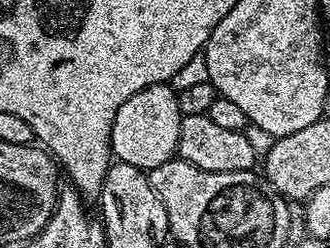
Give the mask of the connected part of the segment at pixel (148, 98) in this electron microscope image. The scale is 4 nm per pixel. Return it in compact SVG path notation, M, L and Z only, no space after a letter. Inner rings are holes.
M158 83L149 89L141 89L117 109L117 117L111 130L111 153L120 163L150 169L165 161L176 158L179 150L181 127L177 124L183 119L179 112L179 96L174 87Z

